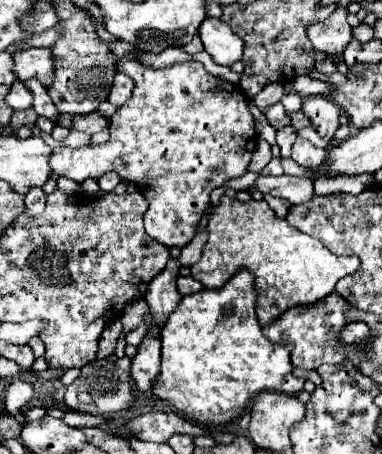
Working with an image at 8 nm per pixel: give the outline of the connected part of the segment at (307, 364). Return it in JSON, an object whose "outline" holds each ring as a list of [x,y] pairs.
{"outline":[[[337,292],[325,296],[321,302],[309,304],[309,306],[293,306],[289,308],[281,318],[277,318],[275,322],[262,329],[265,337],[275,343],[291,342],[293,350],[291,350],[291,364],[295,368],[317,368],[319,364],[331,364],[331,348],[335,346],[335,338],[339,334],[339,330],[349,322],[349,314],[351,314],[353,306],[349,306],[349,302],[345,302],[345,298],[341,298]]]}

